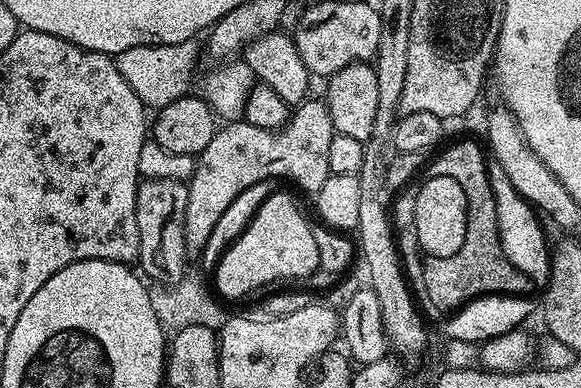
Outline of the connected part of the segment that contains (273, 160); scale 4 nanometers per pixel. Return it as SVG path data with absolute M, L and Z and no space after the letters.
M306 99L296 106L295 112L280 129L264 129L263 127L251 127L244 119L233 119L222 124L217 134L207 143L207 147L196 158L193 174L187 182L187 211L185 212L185 248L190 254L200 254L215 223L227 207L231 206L239 195L249 187L263 180L272 181L279 177L290 177L301 189L306 189L309 195L316 195L319 187L323 187L323 179L329 177L330 171L327 167L327 155L331 148L333 138L333 124L329 107L324 100Z

